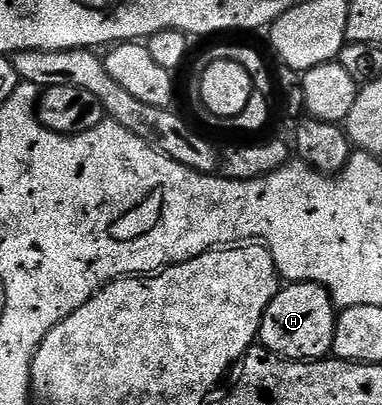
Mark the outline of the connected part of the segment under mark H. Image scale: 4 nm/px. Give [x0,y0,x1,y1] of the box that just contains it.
[258,281,337,361]

